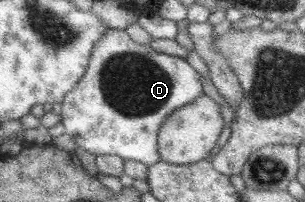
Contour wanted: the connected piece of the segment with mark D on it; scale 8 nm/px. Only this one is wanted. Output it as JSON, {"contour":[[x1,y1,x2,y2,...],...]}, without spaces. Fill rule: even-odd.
{"contour":[[109,29,94,45,85,74,66,95,61,105,62,123,75,145,88,153,116,155,151,166,161,160,156,147,157,129,166,115,203,94,200,79,199,73,184,58,156,52,148,45,134,43,124,30]]}

